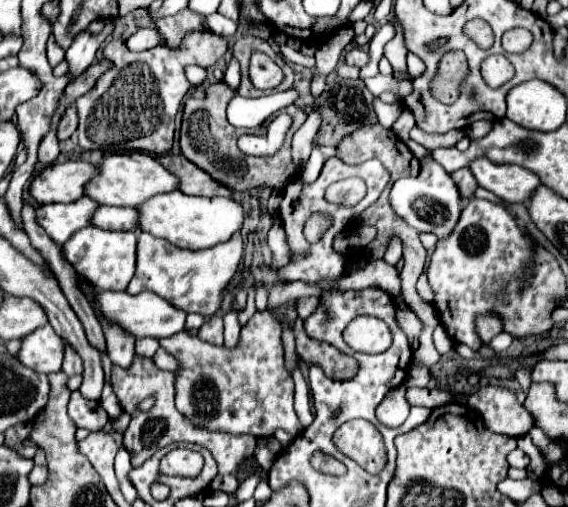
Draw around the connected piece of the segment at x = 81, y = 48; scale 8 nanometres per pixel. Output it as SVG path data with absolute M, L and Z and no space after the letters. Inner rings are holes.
M107 19L105 21L105 29L103 33L99 33L99 37L89 37L89 35L79 35L75 37L73 45L67 49L67 63L69 63L69 71L67 71L67 77L69 81L75 81L93 61L95 61L95 53L97 49L101 47L101 43L113 33L115 29L115 21L113 19Z

